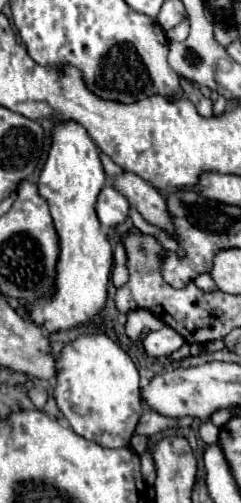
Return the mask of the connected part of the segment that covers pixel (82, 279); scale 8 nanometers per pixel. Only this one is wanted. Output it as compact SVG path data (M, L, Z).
M74 120L54 122L52 146L40 172L38 194L48 202L56 232L60 236L56 294L50 300L32 304L30 308L32 322L46 328L48 332L68 330L76 324L84 324L100 314L106 304L106 286L112 270L112 246L106 234L100 230L94 210L104 182L106 176L98 156L98 146L88 136L84 126Z

